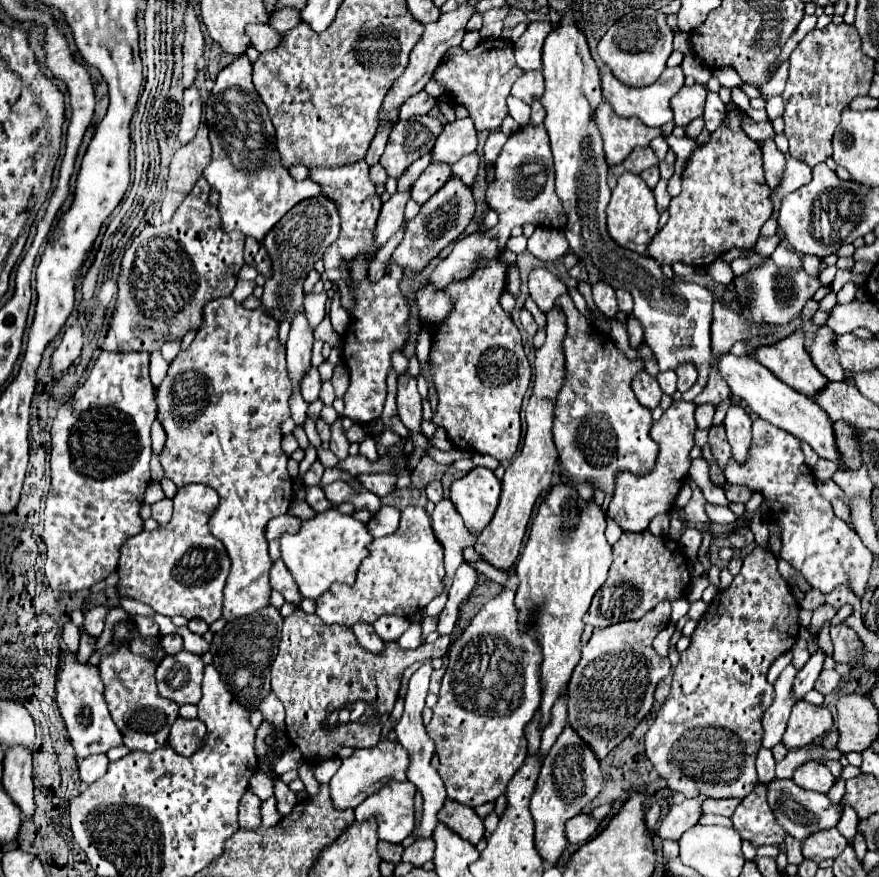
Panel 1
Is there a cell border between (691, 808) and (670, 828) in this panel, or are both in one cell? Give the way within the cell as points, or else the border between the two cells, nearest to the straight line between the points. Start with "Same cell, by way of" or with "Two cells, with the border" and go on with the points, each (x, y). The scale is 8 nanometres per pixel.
Same cell, by way of (677, 814)

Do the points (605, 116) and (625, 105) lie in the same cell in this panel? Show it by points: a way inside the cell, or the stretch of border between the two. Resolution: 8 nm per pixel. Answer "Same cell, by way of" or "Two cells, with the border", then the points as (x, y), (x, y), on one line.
Two cells, with the border (603, 101), (606, 101), (612, 107), (612, 110), (622, 118), (636, 117), (640, 118), (646, 126), (660, 127)

